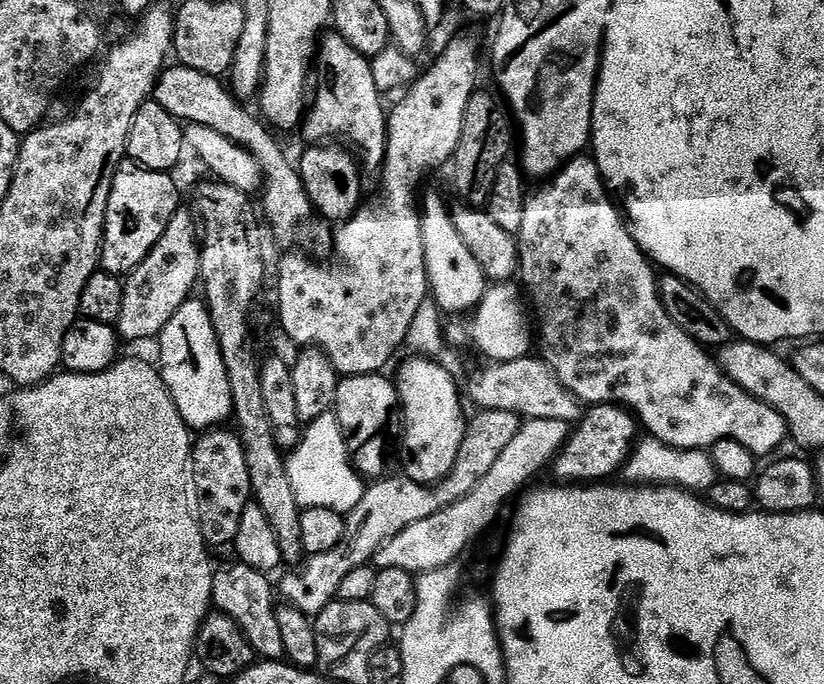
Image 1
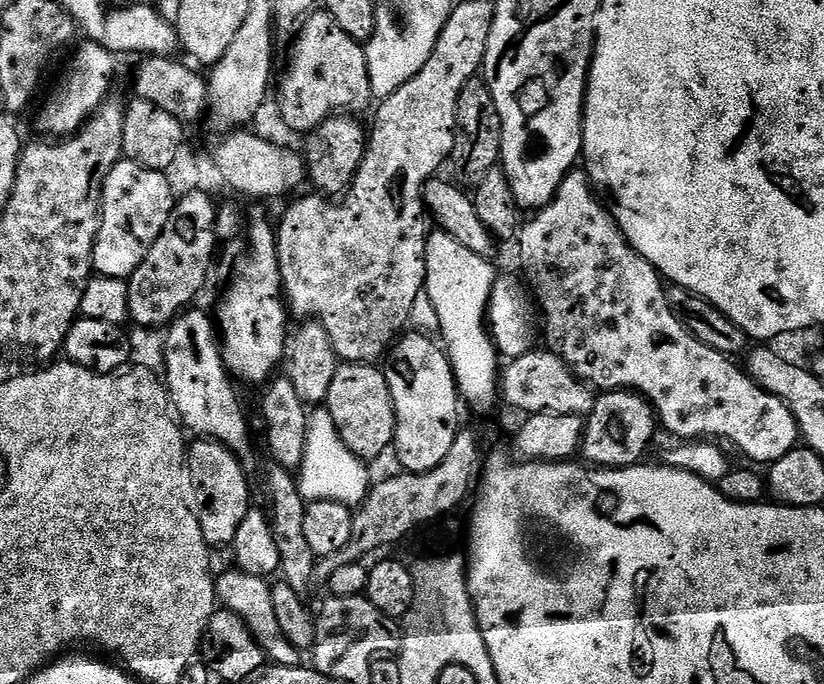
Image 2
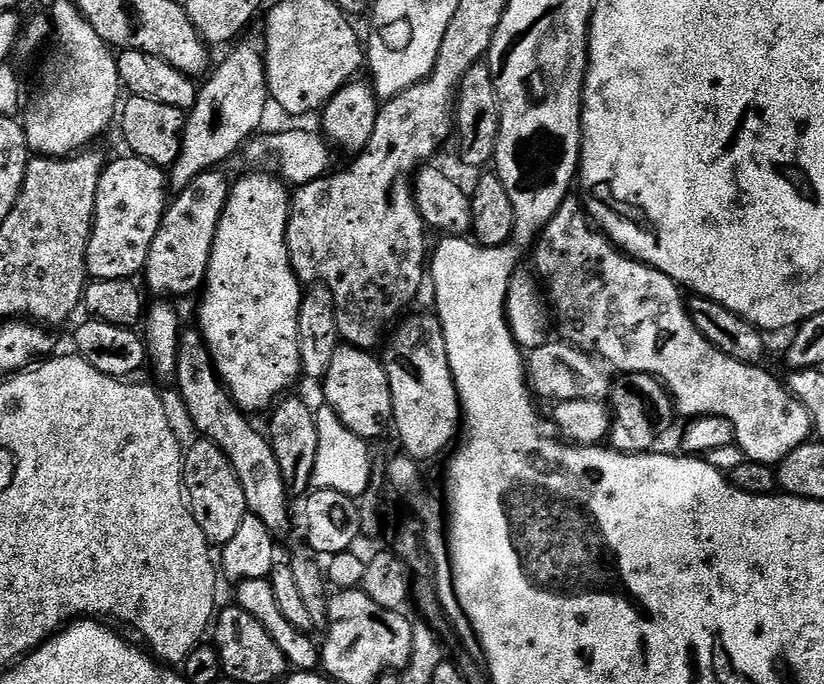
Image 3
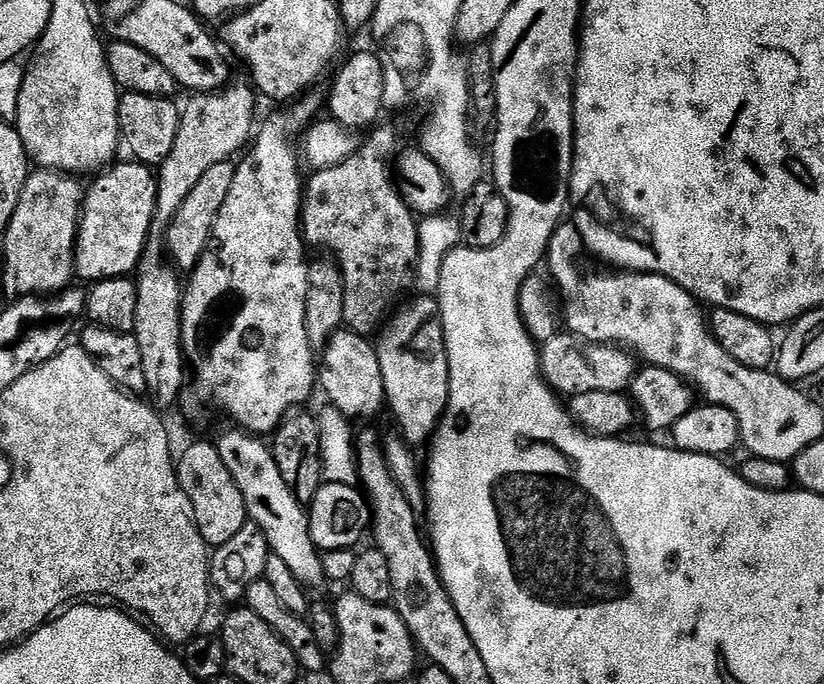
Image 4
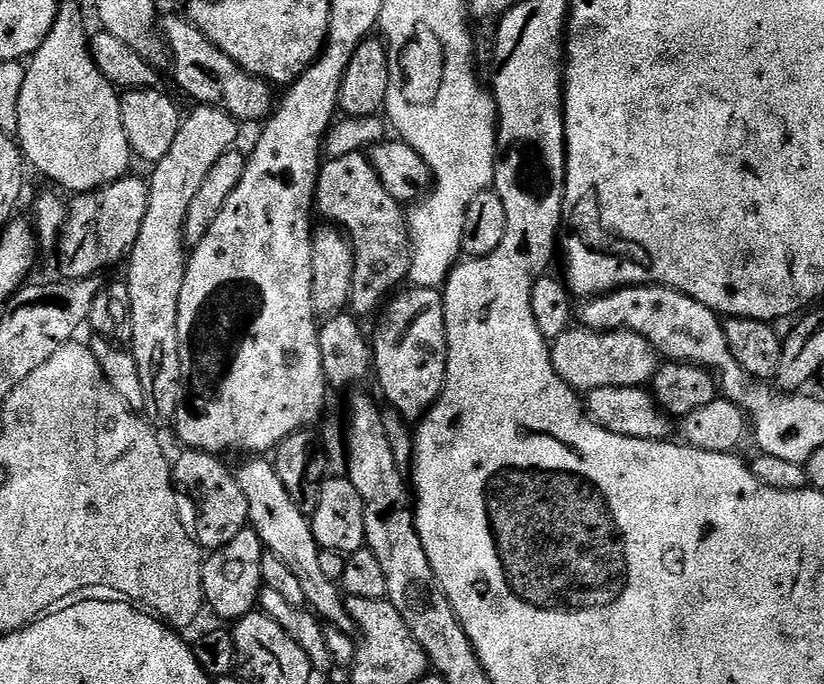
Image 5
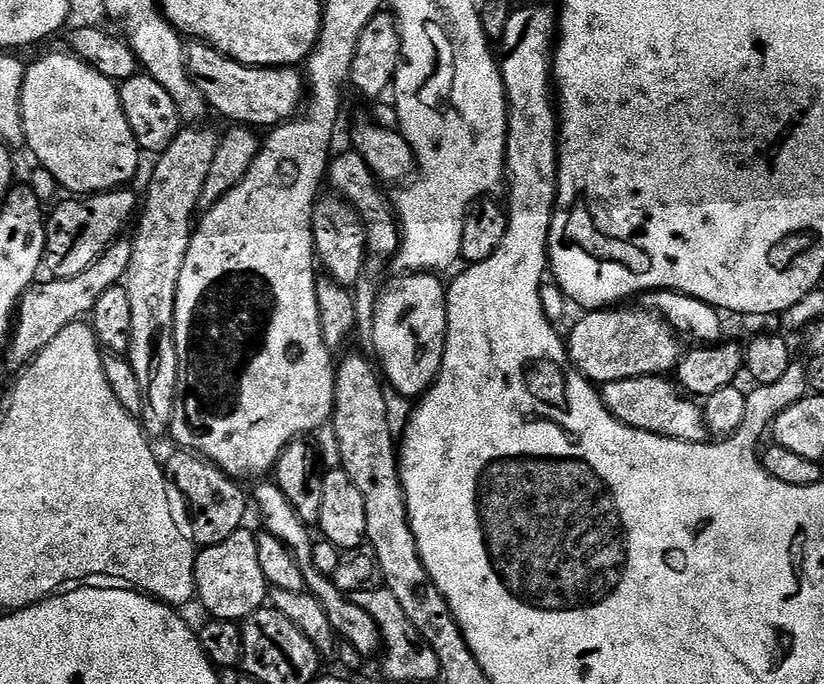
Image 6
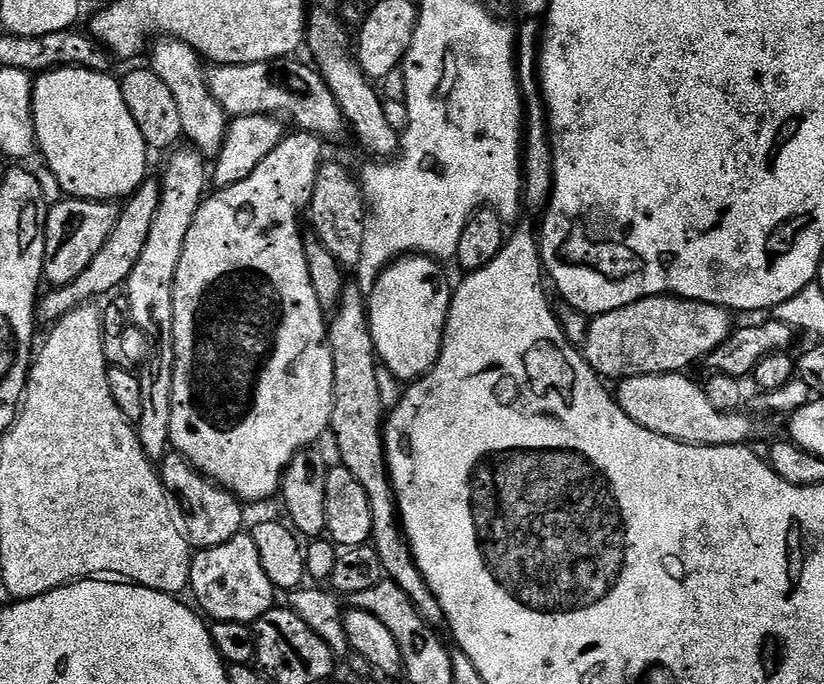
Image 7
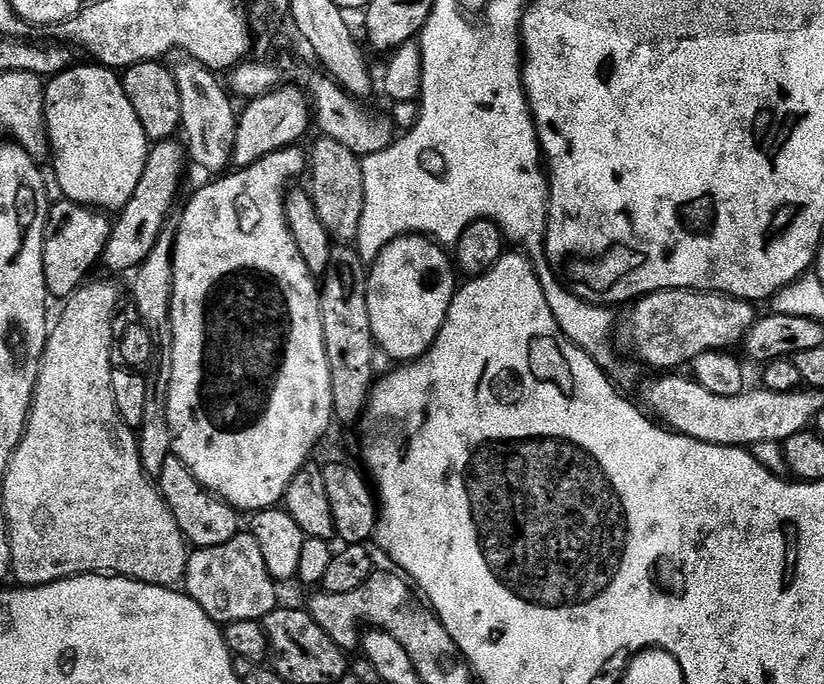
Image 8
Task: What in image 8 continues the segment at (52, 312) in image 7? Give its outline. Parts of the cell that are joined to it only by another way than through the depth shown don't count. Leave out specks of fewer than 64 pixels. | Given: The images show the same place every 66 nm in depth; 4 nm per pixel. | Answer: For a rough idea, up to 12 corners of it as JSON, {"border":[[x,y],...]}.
{"border":[[149,147],[146,170],[102,257],[132,274],[166,231],[186,148]]}

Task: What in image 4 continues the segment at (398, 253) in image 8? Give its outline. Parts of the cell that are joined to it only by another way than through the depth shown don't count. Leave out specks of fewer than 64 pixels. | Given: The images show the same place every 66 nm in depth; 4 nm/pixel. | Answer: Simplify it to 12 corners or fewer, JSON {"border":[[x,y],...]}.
{"border":[[440,301],[405,303],[376,344],[387,411],[427,445],[450,386]]}

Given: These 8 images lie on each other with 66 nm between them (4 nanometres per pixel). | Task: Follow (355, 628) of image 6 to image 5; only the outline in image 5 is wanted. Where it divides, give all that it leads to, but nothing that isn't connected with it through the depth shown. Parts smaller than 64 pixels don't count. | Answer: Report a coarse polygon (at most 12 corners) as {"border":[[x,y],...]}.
{"border":[[268,458],[235,465],[248,522],[298,577],[311,611],[347,633],[312,521]]}

